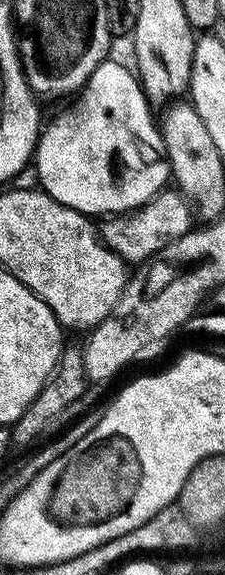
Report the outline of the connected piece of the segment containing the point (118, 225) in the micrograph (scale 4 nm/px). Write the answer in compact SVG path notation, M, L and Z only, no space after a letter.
M164 189L137 211L103 218L100 234L103 243L111 247L128 265L142 265L158 255L172 241L186 235L187 230L193 228L192 219L194 220L194 211L189 200L179 190Z

